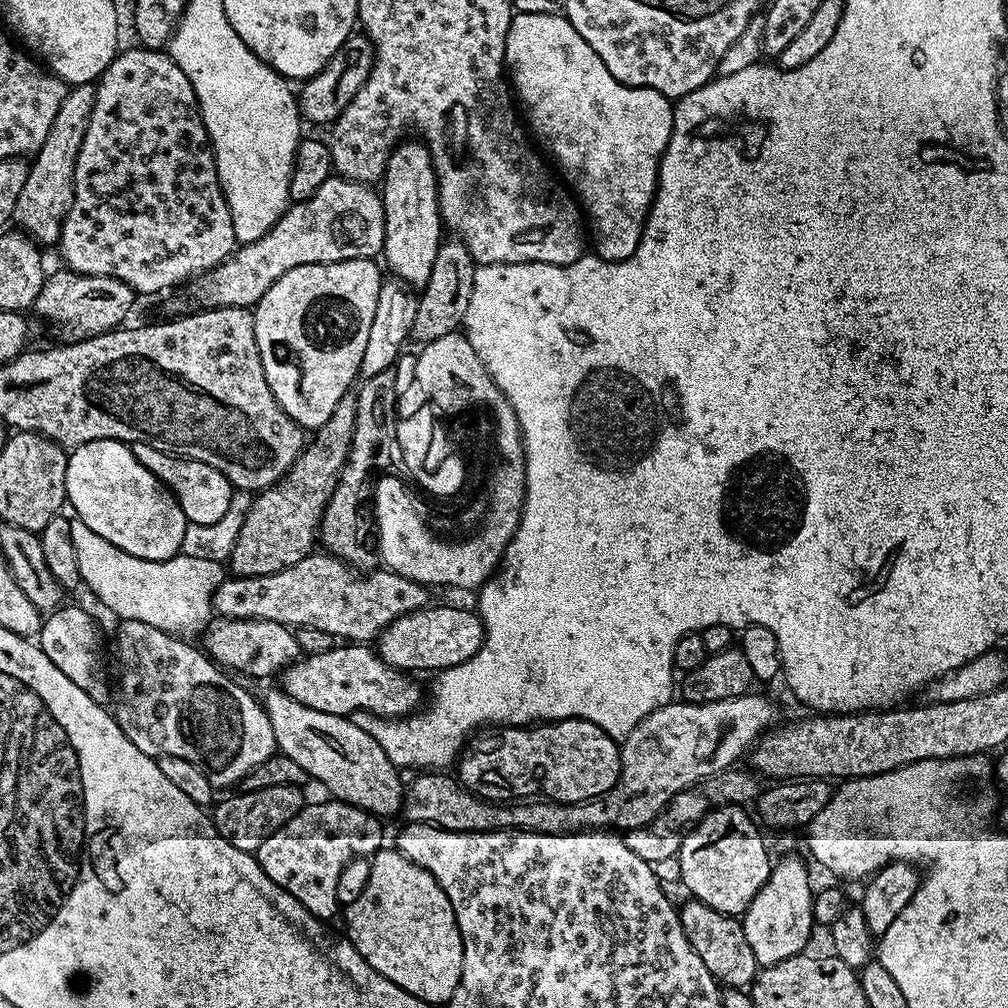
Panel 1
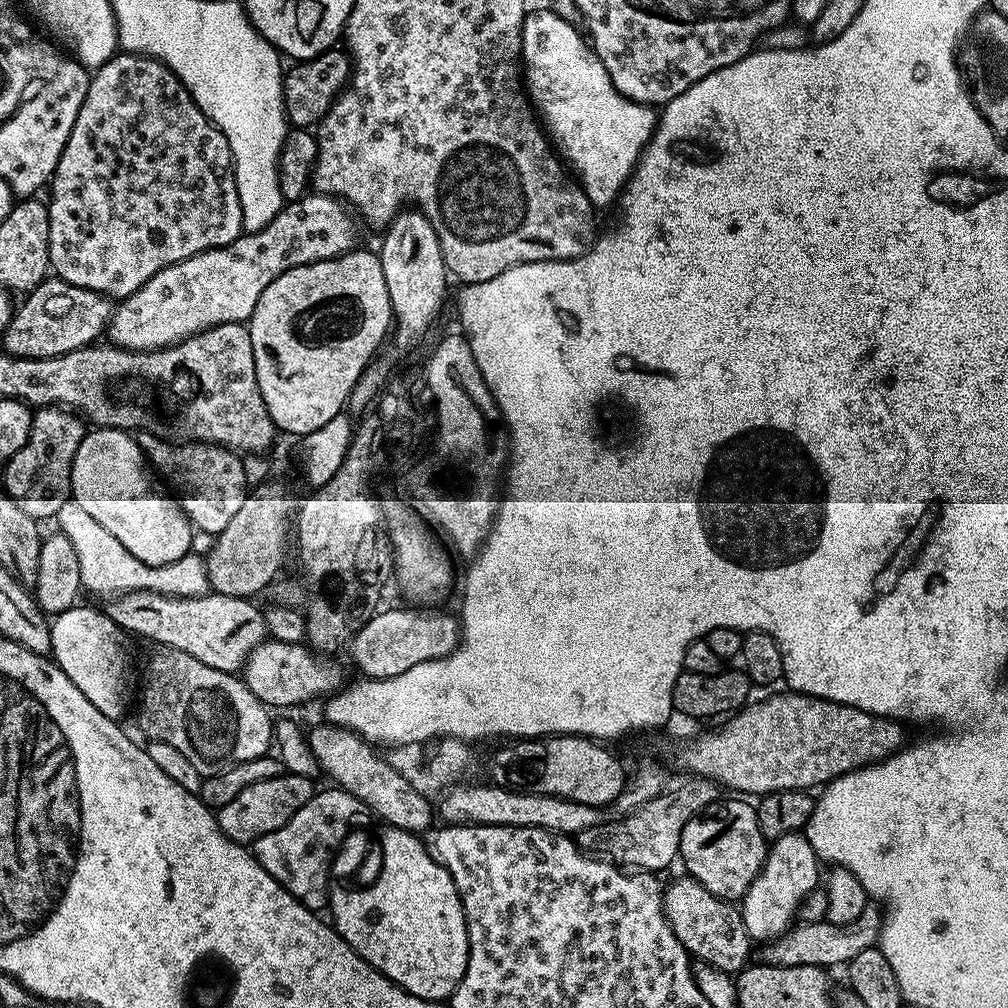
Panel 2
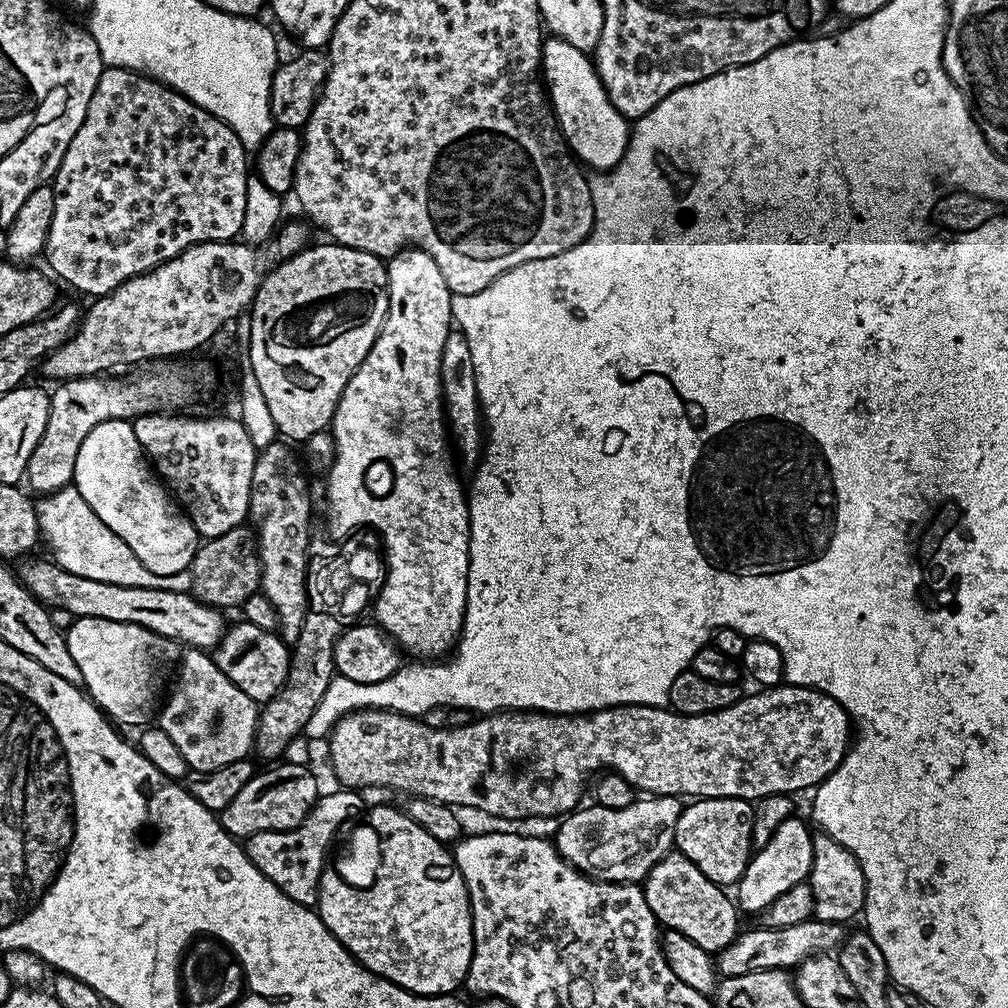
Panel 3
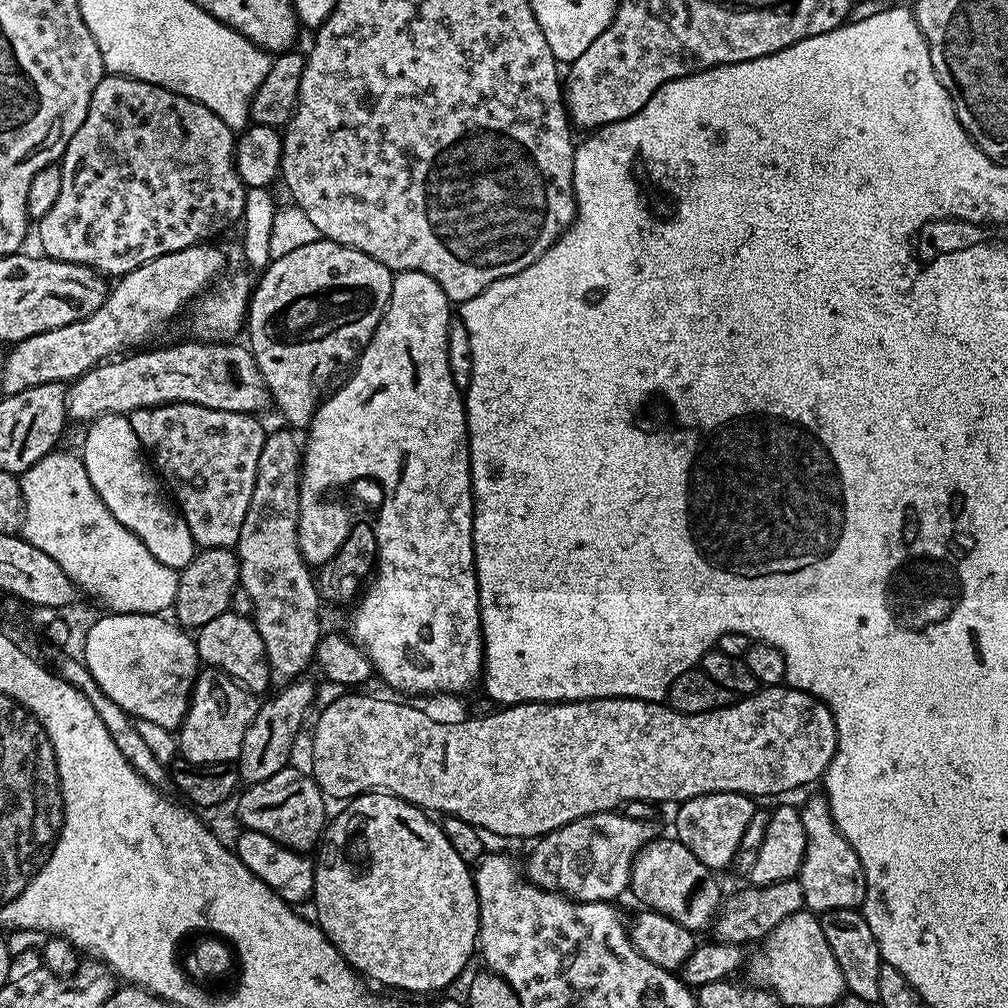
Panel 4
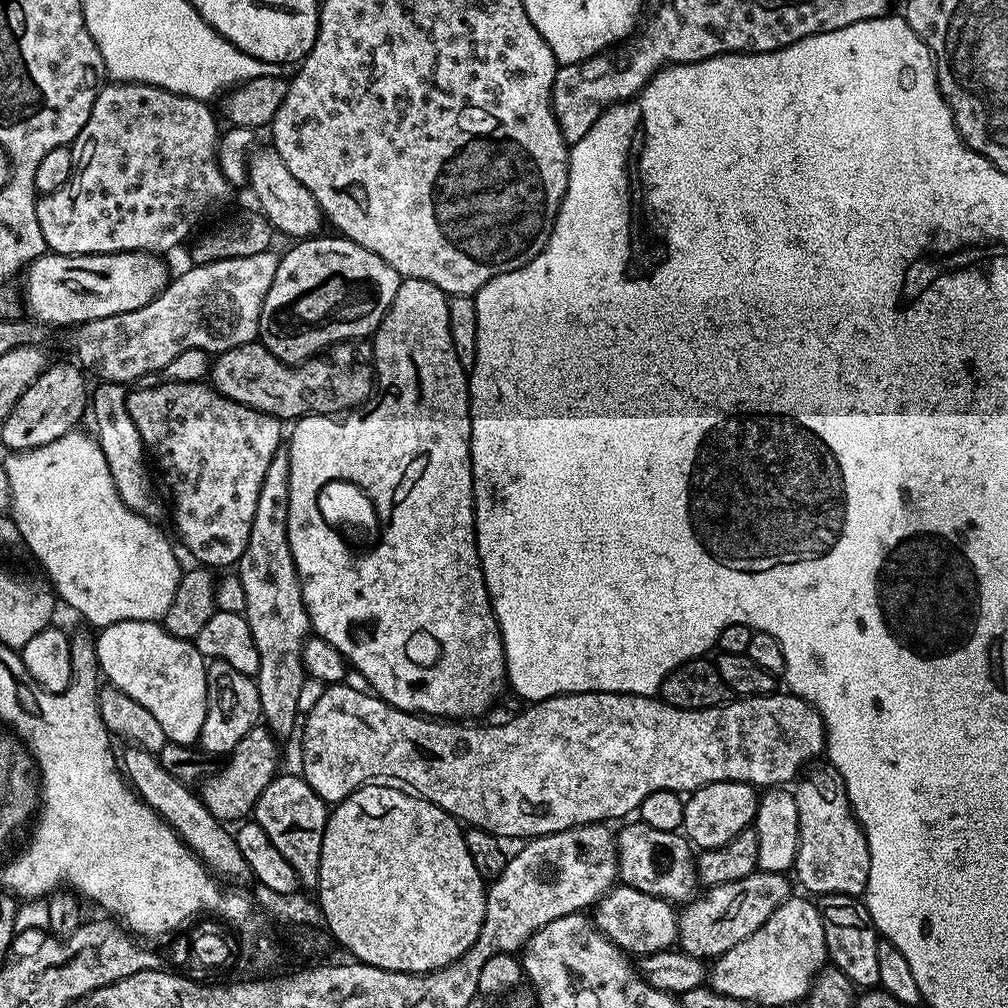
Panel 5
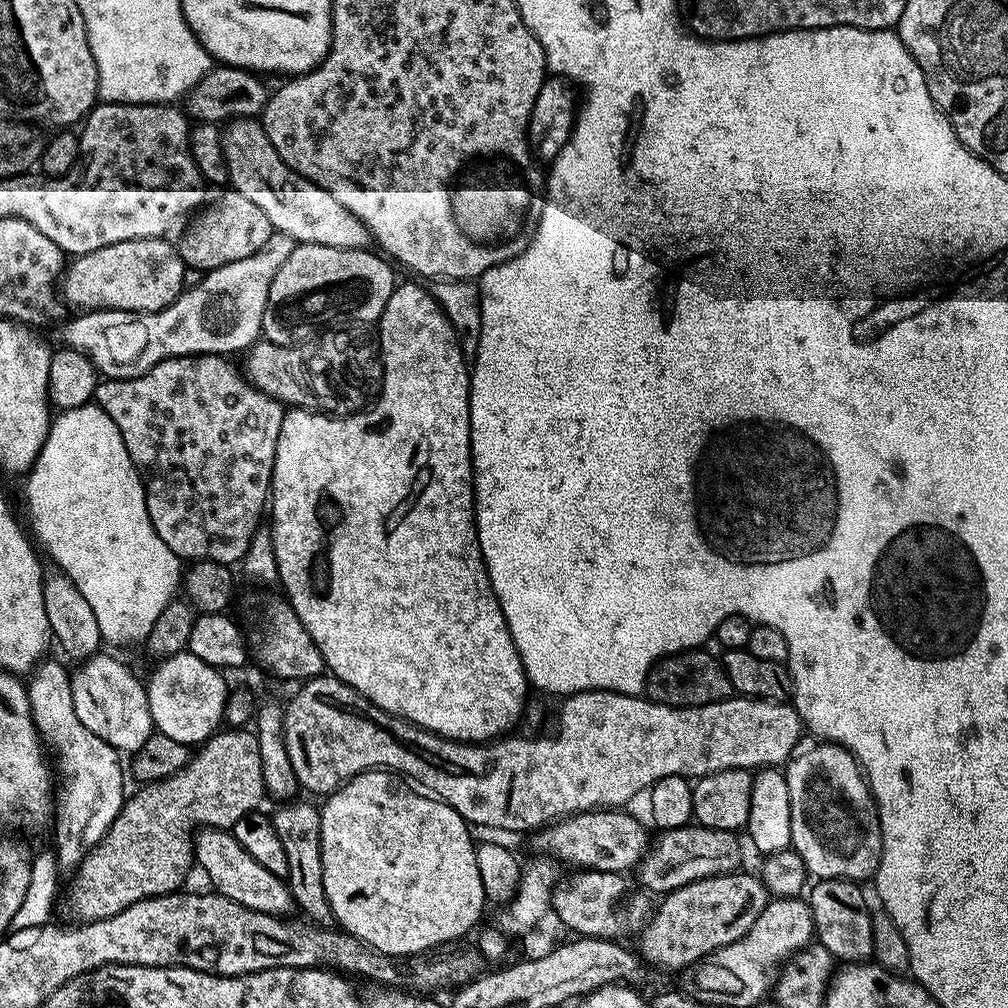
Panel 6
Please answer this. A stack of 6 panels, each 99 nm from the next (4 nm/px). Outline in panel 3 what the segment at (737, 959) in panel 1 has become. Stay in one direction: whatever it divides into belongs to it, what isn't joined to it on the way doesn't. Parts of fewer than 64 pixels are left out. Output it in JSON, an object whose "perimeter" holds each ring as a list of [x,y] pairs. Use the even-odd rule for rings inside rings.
{"perimeter":[[[679,850],[663,856],[642,881],[642,887],[646,902],[657,921],[665,929],[686,934],[690,942],[698,942],[698,946],[702,946],[702,950],[709,954],[730,946],[730,942],[734,942],[741,931],[741,917],[733,897],[729,893],[727,896],[724,893],[727,891],[721,885],[710,882],[710,878],[706,878],[706,874],[702,874],[702,870],[698,870],[698,866],[694,866],[694,862],[690,862],[690,858],[686,858]]]}

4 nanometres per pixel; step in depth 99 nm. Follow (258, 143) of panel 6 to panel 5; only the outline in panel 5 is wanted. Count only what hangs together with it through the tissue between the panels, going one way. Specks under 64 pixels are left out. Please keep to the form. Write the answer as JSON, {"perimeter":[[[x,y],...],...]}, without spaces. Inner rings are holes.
{"perimeter":[[[271,146],[257,147],[248,157],[247,187],[256,195],[255,207],[269,221],[277,233],[285,232],[292,238],[311,238],[321,231],[322,213],[314,194],[286,170],[286,162]]]}

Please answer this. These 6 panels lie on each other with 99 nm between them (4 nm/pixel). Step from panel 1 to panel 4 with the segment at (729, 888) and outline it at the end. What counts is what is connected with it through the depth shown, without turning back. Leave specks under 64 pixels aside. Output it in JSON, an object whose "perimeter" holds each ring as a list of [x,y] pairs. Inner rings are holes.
{"perimeter":[[[711,792],[705,796],[695,796],[692,800],[685,800],[676,812],[675,839],[680,840],[708,868],[721,870],[733,863],[736,851],[742,842],[742,834],[750,826],[750,818],[758,810],[758,804],[751,796],[744,796],[740,792]]]}

